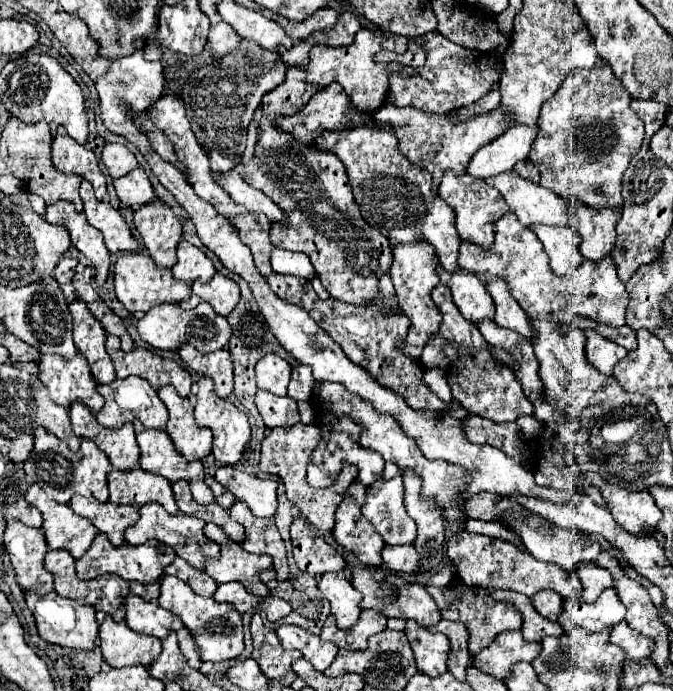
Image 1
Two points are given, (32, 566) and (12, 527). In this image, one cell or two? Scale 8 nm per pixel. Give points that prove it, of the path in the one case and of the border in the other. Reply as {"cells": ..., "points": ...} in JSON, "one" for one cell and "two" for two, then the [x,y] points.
{"cells":"one","points":[[19,548]]}

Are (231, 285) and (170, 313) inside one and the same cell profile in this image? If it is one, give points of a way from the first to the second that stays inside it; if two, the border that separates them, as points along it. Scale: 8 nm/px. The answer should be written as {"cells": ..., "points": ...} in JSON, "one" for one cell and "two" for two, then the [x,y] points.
{"cells":"two","points":[[180,303],[181,308],[186,311],[193,310],[199,304],[209,303],[217,314],[227,317]]}

